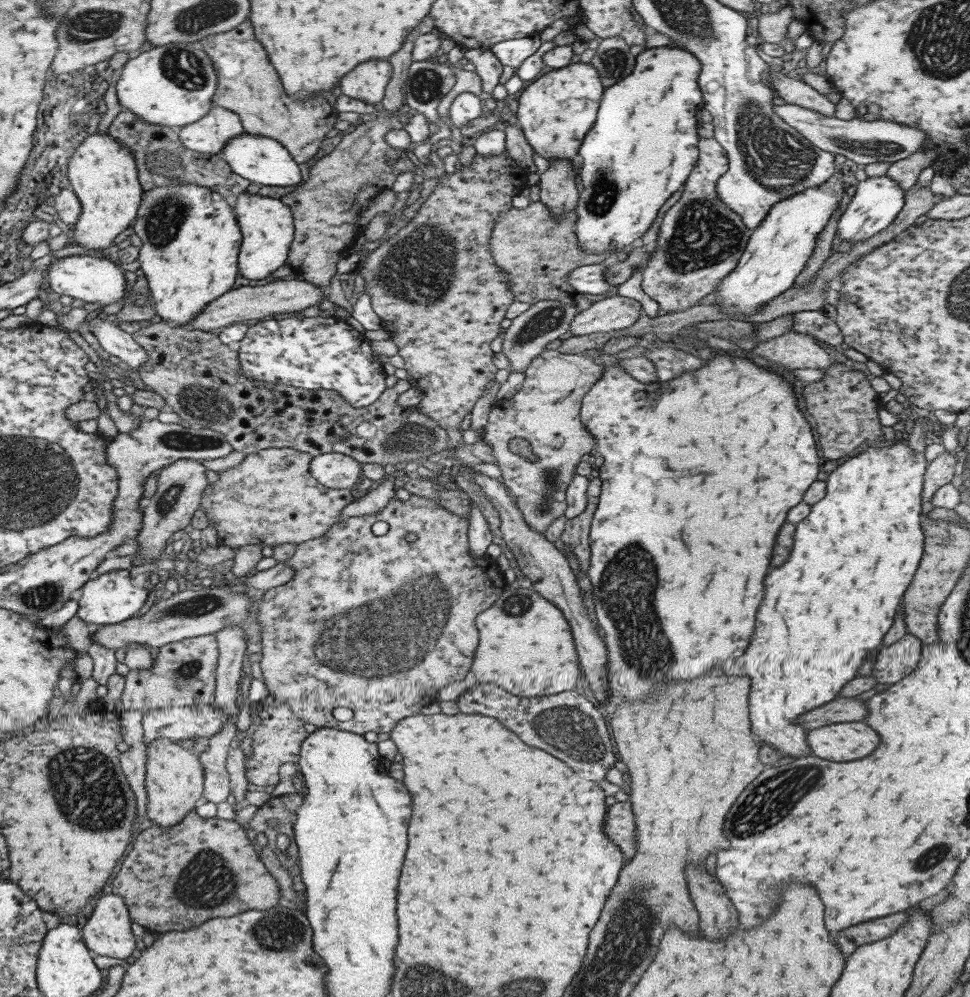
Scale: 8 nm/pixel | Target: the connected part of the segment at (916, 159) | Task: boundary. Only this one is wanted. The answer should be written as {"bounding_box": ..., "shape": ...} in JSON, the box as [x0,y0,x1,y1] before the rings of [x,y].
{"bounding_box":[885,149,937,190],"shape":[[[917,149],[910,153],[907,158],[891,163],[885,175],[887,178],[895,180],[901,190],[909,190],[913,184],[916,184],[919,172],[926,166],[932,166],[935,156],[937,154],[933,150]]]}

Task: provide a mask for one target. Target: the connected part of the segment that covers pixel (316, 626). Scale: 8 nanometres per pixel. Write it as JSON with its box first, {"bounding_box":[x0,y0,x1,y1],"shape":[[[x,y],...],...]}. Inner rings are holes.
{"bounding_box":[256,493,506,735],"shape":[[[411,493],[408,500],[405,501],[400,502],[395,497],[389,499],[389,502],[377,514],[354,516],[345,520],[341,519],[341,521],[333,524],[321,538],[305,540],[305,542],[296,544],[293,555],[287,560],[284,560],[285,566],[291,567],[294,570],[293,576],[285,584],[266,590],[261,596],[261,601],[256,604],[256,620],[259,626],[260,643],[262,645],[259,666],[262,670],[262,680],[265,680],[267,688],[271,688],[273,694],[279,694],[279,698],[283,698],[289,704],[291,712],[299,720],[303,720],[304,723],[313,724],[316,728],[344,730],[345,732],[352,732],[355,735],[363,735],[365,732],[369,732],[369,730],[376,733],[391,732],[395,723],[403,717],[419,714],[421,705],[426,705],[434,701],[436,691],[442,686],[449,684],[451,678],[453,680],[461,680],[466,675],[465,672],[469,670],[469,662],[471,662],[471,652],[473,652],[473,648],[477,644],[477,632],[473,628],[473,618],[479,612],[487,610],[495,602],[495,596],[499,596],[499,593],[503,592],[506,588],[504,576],[496,566],[495,561],[485,553],[477,556],[477,558],[473,558],[469,554],[467,527],[468,520],[463,520],[461,516],[455,516],[455,514],[447,512],[445,508],[441,508],[439,504],[435,504],[431,500],[427,500],[427,498],[421,498],[421,496]],[[377,520],[383,520],[383,522],[388,524],[388,530],[381,536],[375,536],[371,533],[371,524],[377,522]],[[409,532],[415,534],[415,538],[417,538],[414,544],[406,544],[405,542],[405,534],[409,534]],[[343,612],[349,612],[349,616],[343,618],[343,622],[349,622],[349,624],[323,624],[323,620],[329,620],[329,618],[333,618],[337,614],[343,614]],[[397,648],[401,648],[405,652],[411,650],[411,652],[415,652],[415,656],[425,656],[425,654],[427,656],[423,660],[421,658],[415,658],[415,666],[409,668],[411,664],[407,662],[407,658],[397,658]],[[329,668],[345,670],[345,672],[353,672],[353,674],[361,674],[361,676],[367,676],[367,678],[359,678],[359,676],[343,674],[343,672],[333,672]],[[385,670],[391,672],[391,674],[389,676],[383,676],[383,678],[371,678],[369,680],[369,676],[373,676],[373,674],[385,674]],[[337,706],[349,708],[353,713],[352,718],[343,722],[335,720],[331,715],[331,710],[337,708]]]}

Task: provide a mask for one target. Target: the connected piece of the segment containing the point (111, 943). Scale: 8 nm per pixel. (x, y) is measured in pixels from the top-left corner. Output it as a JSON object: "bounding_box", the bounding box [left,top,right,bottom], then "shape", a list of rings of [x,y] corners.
{"bounding_box":[80,893,137,959],"shape":[[[109,893],[98,898],[89,918],[80,929],[84,946],[97,956],[126,959],[135,953],[137,939],[131,933],[128,910],[121,896]]]}

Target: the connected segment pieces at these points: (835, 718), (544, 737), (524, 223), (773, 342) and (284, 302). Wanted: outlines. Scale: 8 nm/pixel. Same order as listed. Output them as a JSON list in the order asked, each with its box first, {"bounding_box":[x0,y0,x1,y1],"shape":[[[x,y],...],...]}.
[{"bounding_box":[795,697,867,729],"shape":[[[856,697],[835,698],[831,702],[826,702],[821,708],[809,710],[807,716],[801,714],[801,720],[795,720],[803,729],[819,728],[825,724],[837,724],[837,722],[859,722],[867,716],[865,702]]]},{"bounding_box":[455,684,615,780],"shape":[[[479,684],[465,689],[455,701],[459,713],[481,714],[499,720],[507,730],[517,734],[521,742],[545,750],[547,754],[567,764],[573,772],[585,776],[587,780],[603,780],[605,773],[615,762],[611,751],[613,746],[609,734],[605,731],[603,717],[593,703],[574,690],[525,698],[507,694],[491,684]]]},{"bounding_box":[489,201,611,308],"shape":[[[539,201],[530,202],[523,208],[512,206],[497,215],[491,227],[489,250],[495,260],[495,266],[507,274],[509,290],[515,301],[532,305],[539,300],[550,300],[575,305],[578,308],[590,305],[590,301],[576,298],[577,292],[569,287],[567,276],[577,266],[601,263],[611,252],[583,252],[577,246],[577,238],[573,232],[575,219],[575,210],[559,218],[551,218],[547,206]]]},{"bounding_box":[751,331,831,371],"shape":[[[791,331],[756,344],[751,352],[759,358],[763,356],[769,366],[785,370],[807,368],[822,371],[831,364],[829,356],[817,344],[816,338]]]},{"bounding_box":[185,278,327,332],"shape":[[[301,278],[273,281],[260,286],[240,286],[209,302],[197,316],[193,316],[191,322],[187,322],[185,328],[189,331],[210,332],[213,328],[226,327],[235,322],[244,323],[247,320],[265,318],[265,316],[278,318],[281,314],[286,316],[289,313],[301,312],[309,306],[319,306],[319,302],[327,296],[326,290],[327,288],[321,288]]]}]

